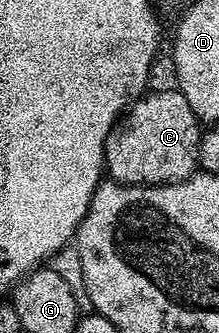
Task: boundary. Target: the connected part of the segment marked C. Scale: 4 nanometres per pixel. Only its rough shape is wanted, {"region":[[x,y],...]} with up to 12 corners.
{"region":[[177,89],[134,100],[106,141],[113,182],[179,183],[202,131]]}

